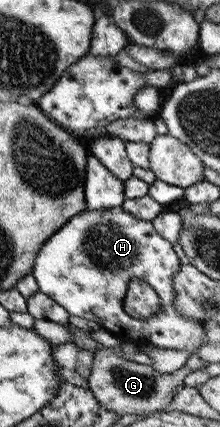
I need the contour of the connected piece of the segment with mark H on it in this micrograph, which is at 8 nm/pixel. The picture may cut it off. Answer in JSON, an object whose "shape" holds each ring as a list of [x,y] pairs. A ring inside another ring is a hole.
{"shape":[[[108,208],[100,212],[85,210],[72,216],[62,228],[58,228],[35,256],[31,276],[35,279],[38,291],[43,292],[56,304],[59,304],[68,314],[96,321],[100,328],[110,332],[114,338],[122,343],[135,343],[173,349],[186,353],[195,353],[204,343],[203,326],[194,319],[182,316],[173,307],[174,292],[172,278],[180,268],[180,258],[176,256],[172,245],[164,238],[160,238],[154,231],[152,224],[146,220],[138,220],[120,208]],[[137,279],[150,285],[159,296],[161,310],[149,321],[142,321],[128,316],[123,309],[124,298],[128,282]]]}

